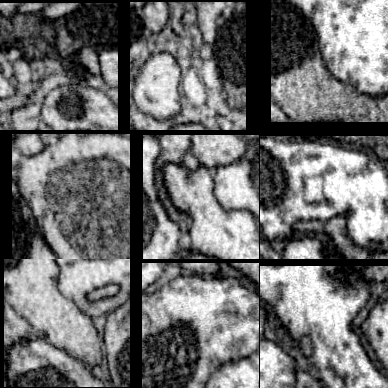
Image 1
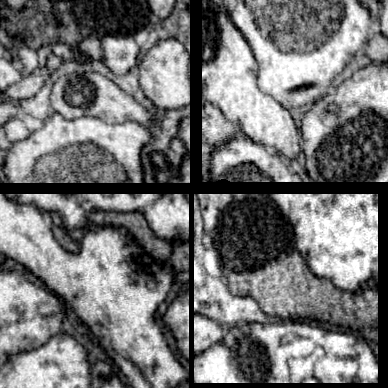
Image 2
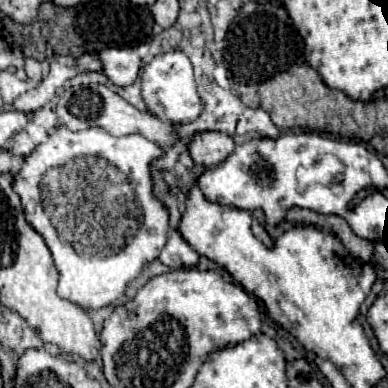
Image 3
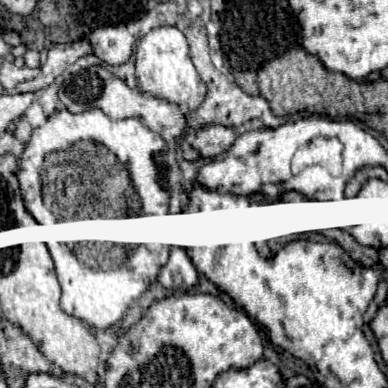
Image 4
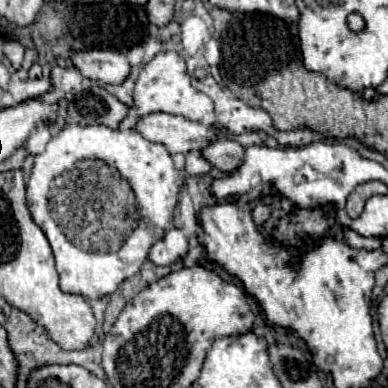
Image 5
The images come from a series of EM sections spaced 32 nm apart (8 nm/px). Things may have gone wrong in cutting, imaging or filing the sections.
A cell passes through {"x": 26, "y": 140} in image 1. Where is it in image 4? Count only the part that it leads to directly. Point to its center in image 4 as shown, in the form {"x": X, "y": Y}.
{"x": 21, "y": 131}

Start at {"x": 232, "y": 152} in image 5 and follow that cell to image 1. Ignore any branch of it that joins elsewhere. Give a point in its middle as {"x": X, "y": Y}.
{"x": 214, "y": 147}

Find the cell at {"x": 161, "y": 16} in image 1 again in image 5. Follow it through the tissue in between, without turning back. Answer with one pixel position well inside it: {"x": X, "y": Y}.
{"x": 160, "y": 8}

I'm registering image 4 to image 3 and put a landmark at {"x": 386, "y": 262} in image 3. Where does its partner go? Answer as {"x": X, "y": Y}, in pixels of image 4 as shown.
{"x": 387, "y": 270}

